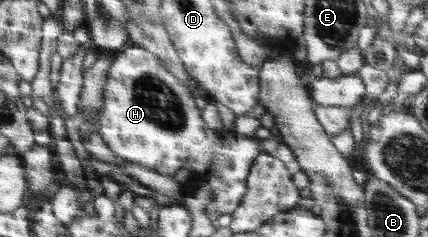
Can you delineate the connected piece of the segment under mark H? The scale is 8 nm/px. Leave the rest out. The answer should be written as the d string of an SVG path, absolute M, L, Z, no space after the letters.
M132 45L118 52L110 67L104 90L103 105L97 119L92 119L91 122L99 130L108 148L117 156L166 176L173 177L186 166L193 168L198 185L212 186L212 201L205 206L205 215L212 221L220 218L222 214L232 214L238 208L248 190L246 179L251 166L263 150L284 163L295 160L292 151L279 135L262 140L239 135L233 128L210 130L202 120L200 110L194 106L195 98L190 96L186 86L165 67L164 62L156 54L140 46Z

